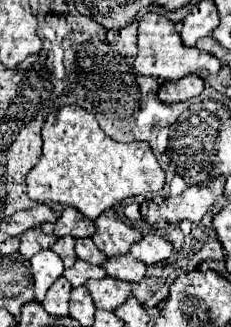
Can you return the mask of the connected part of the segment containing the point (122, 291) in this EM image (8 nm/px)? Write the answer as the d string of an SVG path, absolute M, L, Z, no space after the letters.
M111 277L91 279L85 287L89 289L95 307L105 309L105 311L117 309L131 297L131 285L119 279L111 279Z

